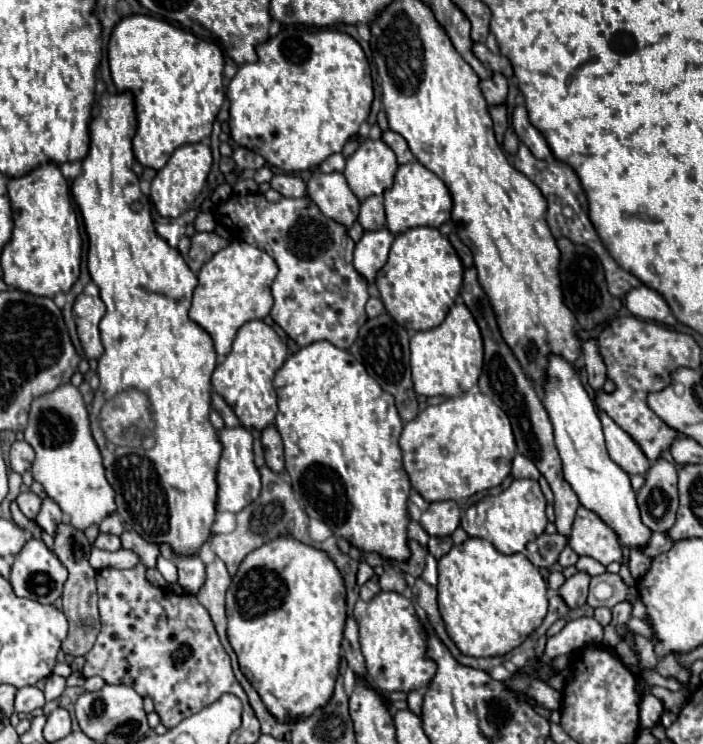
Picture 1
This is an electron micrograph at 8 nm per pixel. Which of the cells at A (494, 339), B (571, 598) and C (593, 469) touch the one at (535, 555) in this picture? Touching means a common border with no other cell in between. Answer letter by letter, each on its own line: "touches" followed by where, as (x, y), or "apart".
A: touches (562, 533)
B: apart
C: apart

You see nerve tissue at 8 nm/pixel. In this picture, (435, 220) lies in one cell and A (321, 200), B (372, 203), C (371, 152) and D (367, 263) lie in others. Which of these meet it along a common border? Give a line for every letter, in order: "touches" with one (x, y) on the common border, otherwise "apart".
A: apart
B: touches (384, 210)
C: touches (393, 180)
D: touches (390, 230)

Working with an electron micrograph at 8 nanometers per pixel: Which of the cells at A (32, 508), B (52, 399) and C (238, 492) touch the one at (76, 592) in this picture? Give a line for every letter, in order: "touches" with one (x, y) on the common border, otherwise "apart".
A: apart
B: touches (72, 525)
C: apart

